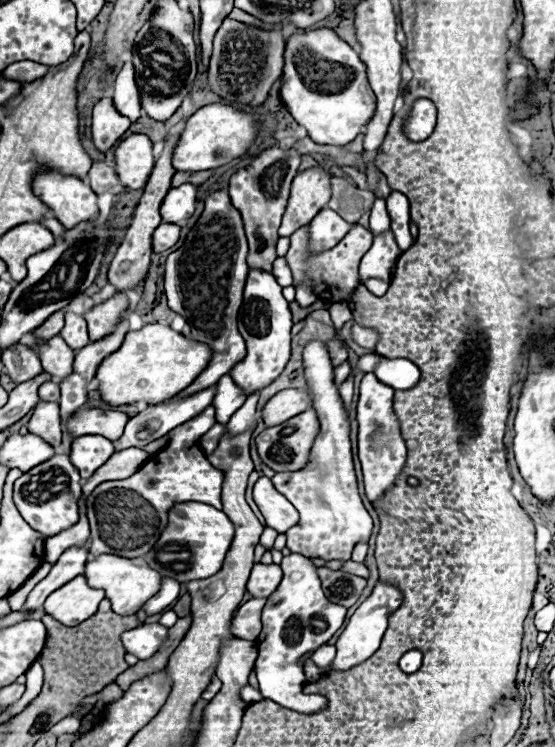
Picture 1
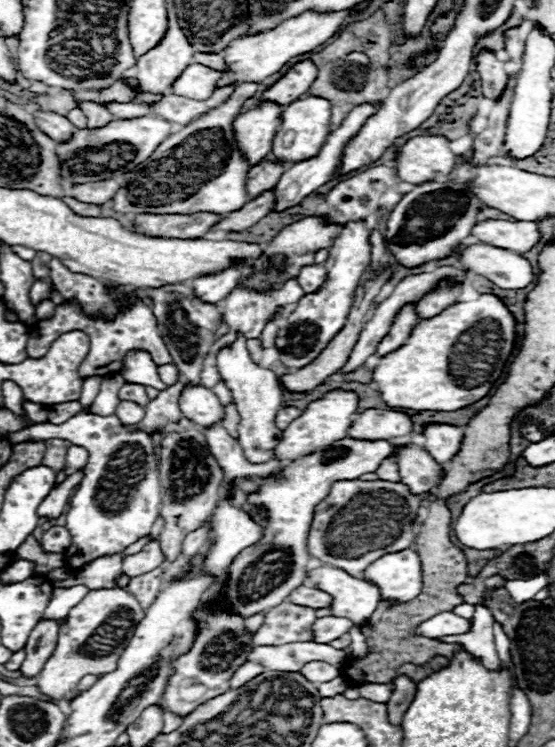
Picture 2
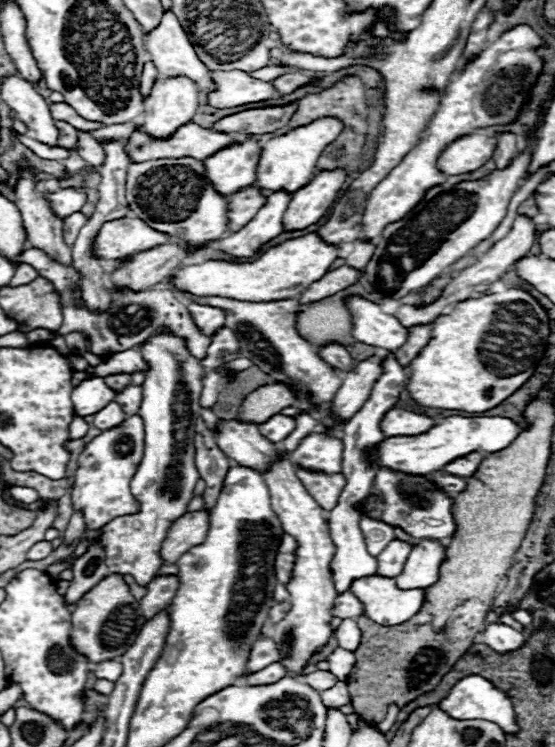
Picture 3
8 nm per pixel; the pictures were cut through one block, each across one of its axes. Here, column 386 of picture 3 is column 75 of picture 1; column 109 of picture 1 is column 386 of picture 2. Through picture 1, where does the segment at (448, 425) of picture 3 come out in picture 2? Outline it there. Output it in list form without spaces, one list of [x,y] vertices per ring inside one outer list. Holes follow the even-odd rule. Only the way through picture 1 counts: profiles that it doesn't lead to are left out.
[[[342,438],[336,440],[334,444],[326,446],[324,450],[318,450],[314,454],[302,456],[298,460],[294,460],[292,464],[288,464],[282,474],[274,474],[268,480],[264,480],[260,484],[260,492],[258,494],[250,494],[248,502],[250,504],[264,504],[268,508],[268,524],[264,530],[264,536],[258,544],[246,548],[230,566],[230,588],[228,588],[228,596],[234,602],[234,608],[242,614],[242,616],[252,616],[256,612],[268,612],[270,608],[278,606],[284,598],[288,598],[288,594],[298,588],[304,578],[306,578],[306,564],[310,560],[310,554],[306,550],[306,532],[310,528],[310,520],[312,520],[312,510],[314,504],[318,504],[320,500],[324,500],[330,492],[330,486],[336,480],[354,480],[360,478],[362,474],[368,472],[376,472],[376,468],[382,464],[382,460],[386,458],[394,458],[396,456],[396,448],[402,444],[396,442],[388,442],[388,440],[356,440],[356,438]]]

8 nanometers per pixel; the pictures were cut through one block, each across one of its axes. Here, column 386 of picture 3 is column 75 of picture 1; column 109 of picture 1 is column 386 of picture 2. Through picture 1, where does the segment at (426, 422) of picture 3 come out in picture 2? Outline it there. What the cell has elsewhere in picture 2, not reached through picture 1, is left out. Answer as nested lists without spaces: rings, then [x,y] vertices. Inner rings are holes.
[[[370,408],[354,418],[352,426],[348,428],[348,436],[358,440],[400,440],[406,438],[412,430],[414,426],[408,414]]]

